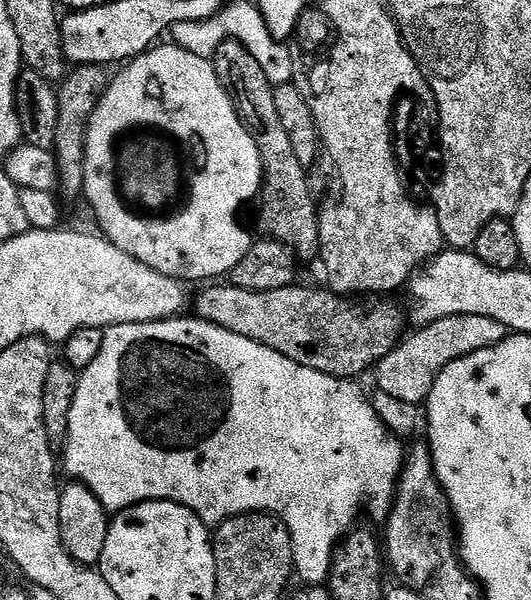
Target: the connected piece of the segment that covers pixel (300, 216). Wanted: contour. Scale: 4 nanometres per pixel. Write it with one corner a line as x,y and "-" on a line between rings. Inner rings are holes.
226,41
217,47
213,64
221,87
229,95
245,131
257,143
263,168
263,187
257,198
259,229
264,238
279,241
294,251
300,262
315,261
319,255
319,215
311,185
307,182
308,166
297,159
289,135
277,116
273,104
275,91
265,71
245,46
236,41

